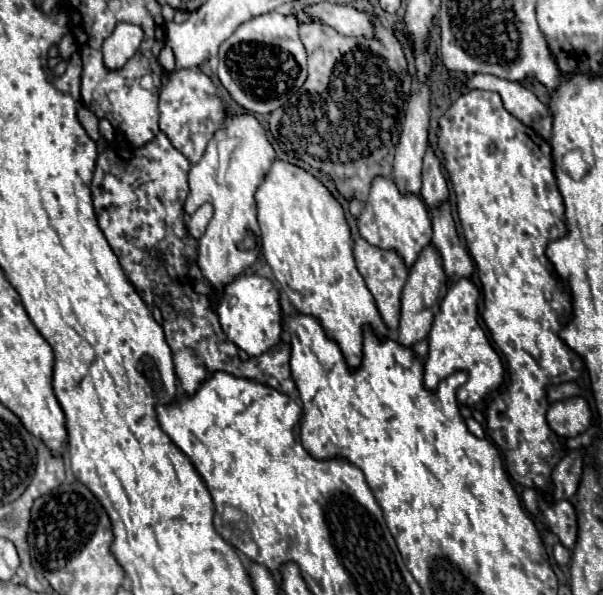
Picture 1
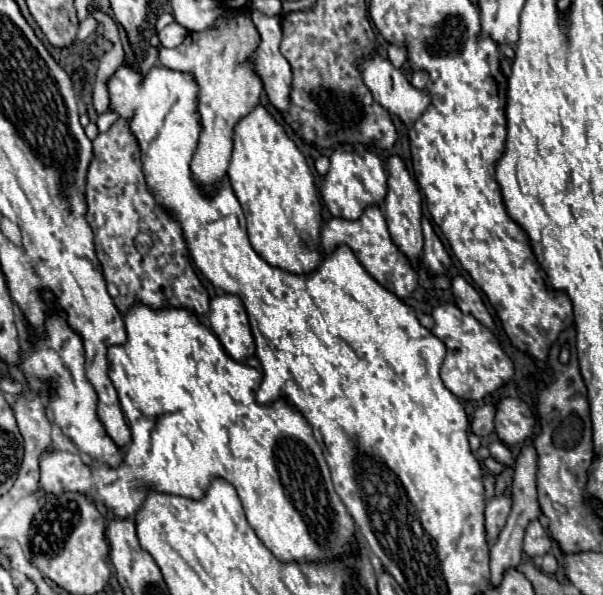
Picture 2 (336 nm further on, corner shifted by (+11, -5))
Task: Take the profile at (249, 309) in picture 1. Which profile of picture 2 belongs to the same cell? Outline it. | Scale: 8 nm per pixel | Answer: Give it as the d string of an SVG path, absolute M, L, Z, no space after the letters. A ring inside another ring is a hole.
M221 294L211 300L209 326L223 344L225 352L243 362L255 354L255 340L251 334L245 304L235 294Z

